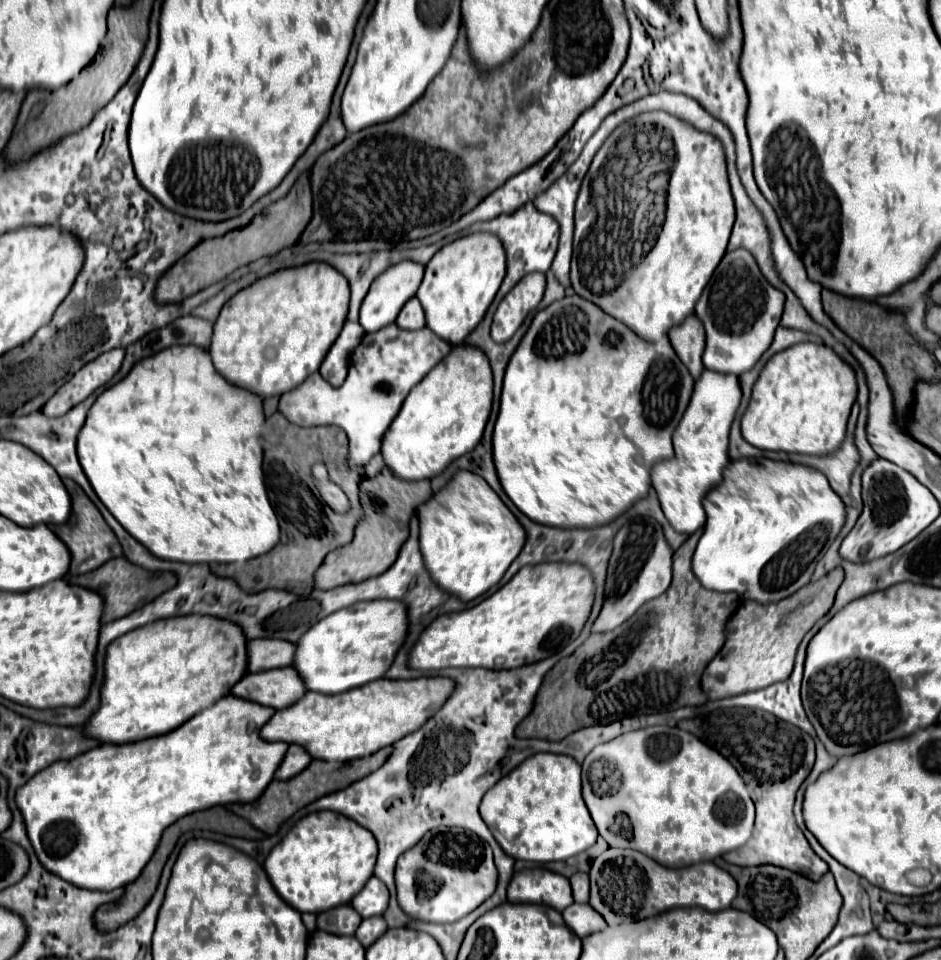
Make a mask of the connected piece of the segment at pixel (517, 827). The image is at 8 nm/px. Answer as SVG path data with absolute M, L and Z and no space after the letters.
M565 754L529 756L483 796L481 818L503 852L527 862L567 860L591 848L599 836L581 798L581 764Z

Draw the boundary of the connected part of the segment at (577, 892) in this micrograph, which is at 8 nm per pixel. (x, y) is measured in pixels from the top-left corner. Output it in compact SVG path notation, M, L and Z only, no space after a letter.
M575 872L569 880L571 880L575 902L587 902L589 900L589 874Z

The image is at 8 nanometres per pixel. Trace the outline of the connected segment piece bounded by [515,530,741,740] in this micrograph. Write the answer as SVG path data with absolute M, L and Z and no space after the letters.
M701 530L689 536L673 556L673 582L663 596L649 600L613 632L591 634L571 656L559 660L555 668L545 676L545 682L537 694L531 714L517 726L517 738L543 738L543 740L563 740L567 734L595 724L609 724L625 716L667 712L683 706L699 706L707 702L707 694L701 690L701 674L713 656L725 644L725 622L739 608L741 596L735 592L707 592L699 586L691 570L691 558L697 546Z

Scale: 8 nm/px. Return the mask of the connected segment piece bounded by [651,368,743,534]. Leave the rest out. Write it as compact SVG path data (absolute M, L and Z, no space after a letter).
M705 368L695 382L691 402L673 434L675 456L657 462L651 472L651 482L657 490L661 508L677 532L693 534L705 524L701 500L715 484L721 482L723 468L729 464L729 430L741 404L741 396L737 376L723 376L721 372Z

